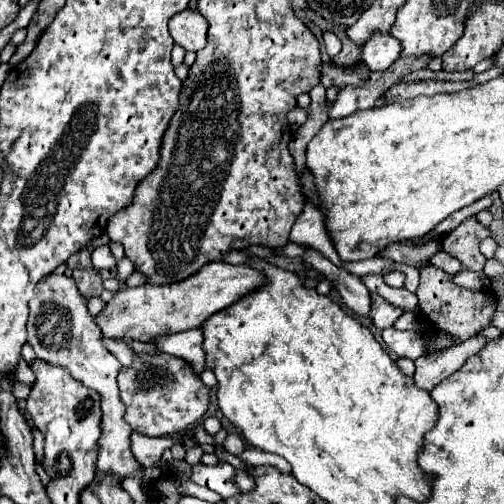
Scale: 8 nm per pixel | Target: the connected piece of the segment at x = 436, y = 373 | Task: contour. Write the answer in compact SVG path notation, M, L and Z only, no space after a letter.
M472 336L468 340L464 340L462 344L444 350L444 352L428 352L424 356L420 356L414 364L416 364L416 372L414 372L414 384L418 388L424 390L432 390L436 384L440 384L444 378L448 378L452 372L456 372L468 356L476 354L482 346L486 344L486 338L482 336Z

